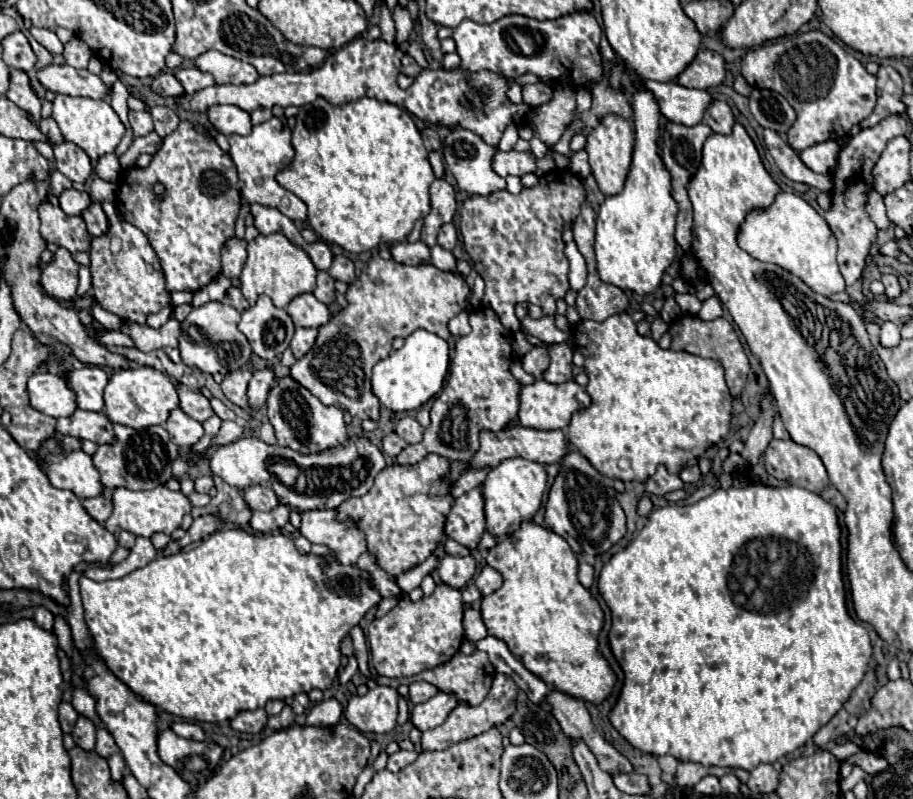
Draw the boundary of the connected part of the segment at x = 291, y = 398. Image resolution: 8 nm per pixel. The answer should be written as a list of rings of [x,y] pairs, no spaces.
[[[290,376],[280,380],[268,394],[268,418],[276,430],[280,446],[288,446],[298,454],[318,454],[322,450],[346,446],[348,432],[342,418],[342,410],[336,406],[324,406],[306,388],[302,388]]]

